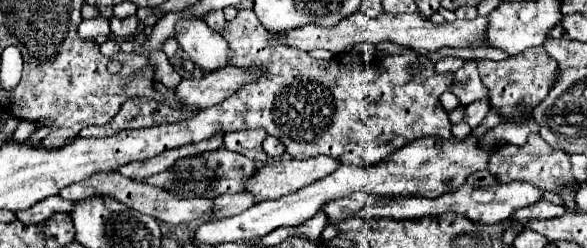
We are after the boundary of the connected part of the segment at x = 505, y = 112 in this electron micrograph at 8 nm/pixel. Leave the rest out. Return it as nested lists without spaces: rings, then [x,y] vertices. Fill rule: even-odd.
[[[532,47],[516,57],[508,57],[504,61],[478,59],[478,73],[482,83],[488,87],[490,105],[498,109],[502,121],[516,121],[524,111],[520,111],[520,103],[528,103],[528,109],[536,107],[552,89],[554,73],[558,63],[544,51],[544,47]]]

